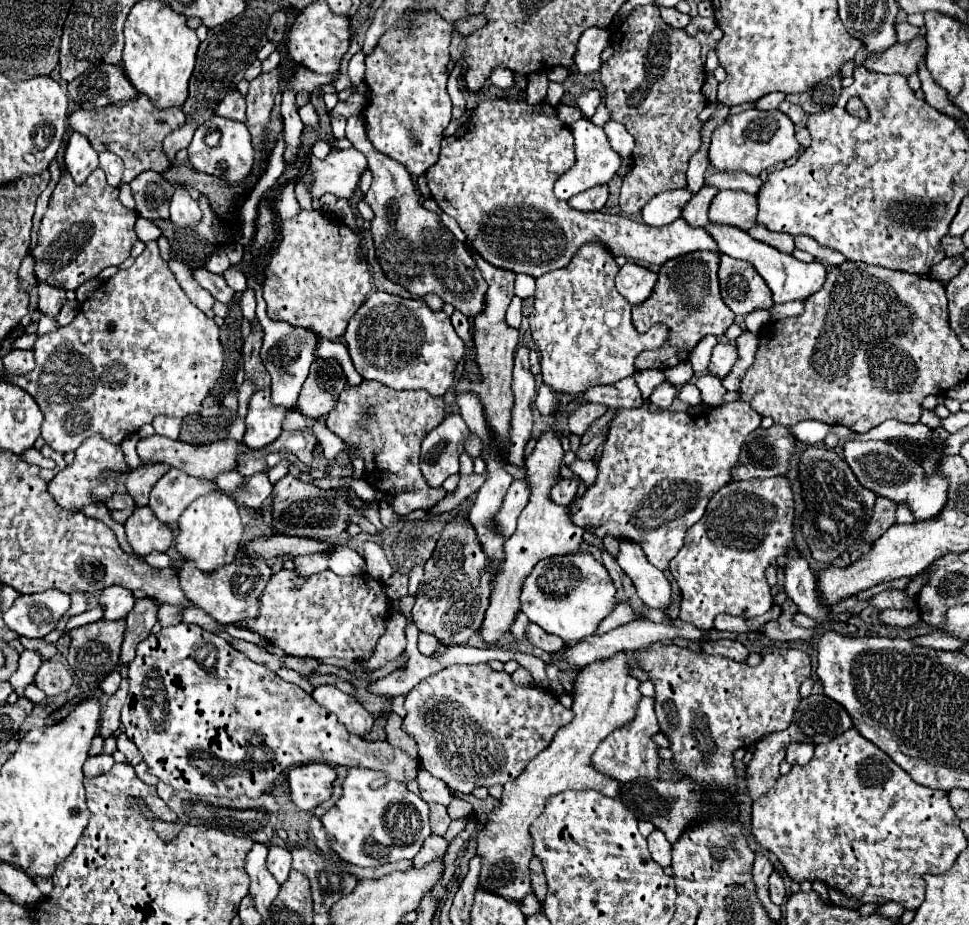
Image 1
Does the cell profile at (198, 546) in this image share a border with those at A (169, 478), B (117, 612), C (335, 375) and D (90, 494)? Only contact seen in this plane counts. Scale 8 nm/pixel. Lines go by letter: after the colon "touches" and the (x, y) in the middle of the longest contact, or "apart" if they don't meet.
A: touches (194, 499)
B: apart
C: apart
D: apart

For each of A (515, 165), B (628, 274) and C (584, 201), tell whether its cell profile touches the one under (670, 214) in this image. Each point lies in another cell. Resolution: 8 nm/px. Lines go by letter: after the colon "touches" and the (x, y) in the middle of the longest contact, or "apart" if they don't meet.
A: touches (659, 226)
B: apart
C: apart

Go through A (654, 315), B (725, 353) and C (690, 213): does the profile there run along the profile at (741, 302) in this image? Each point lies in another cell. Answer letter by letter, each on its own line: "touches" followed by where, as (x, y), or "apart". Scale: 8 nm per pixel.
A: touches (720, 289)
B: apart
C: apart

